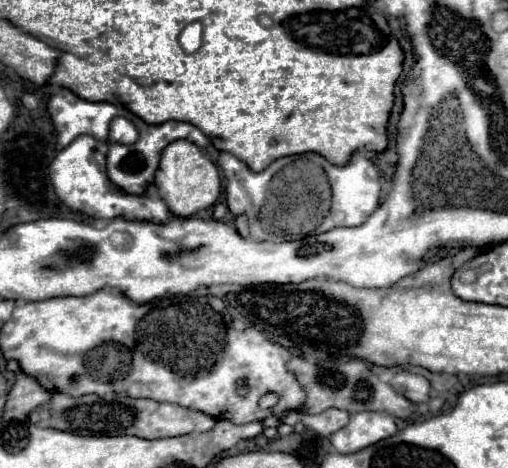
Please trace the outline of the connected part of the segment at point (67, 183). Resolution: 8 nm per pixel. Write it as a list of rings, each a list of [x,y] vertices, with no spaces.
[[[82,135],[54,157],[54,161],[50,163],[50,181],[60,201],[66,203],[66,207],[96,219],[110,221],[110,219],[124,217],[126,221],[140,221],[140,223],[158,223],[158,225],[168,223],[170,211],[162,199],[150,199],[146,195],[138,195],[138,197],[128,195],[108,181],[104,171],[106,151],[108,151],[106,143],[96,141],[90,135]]]

